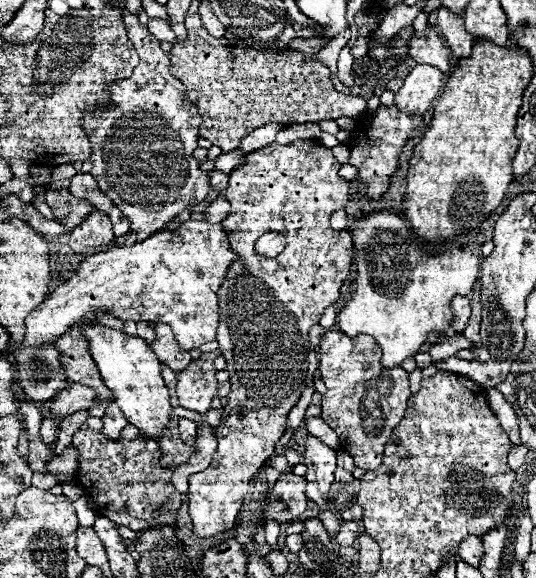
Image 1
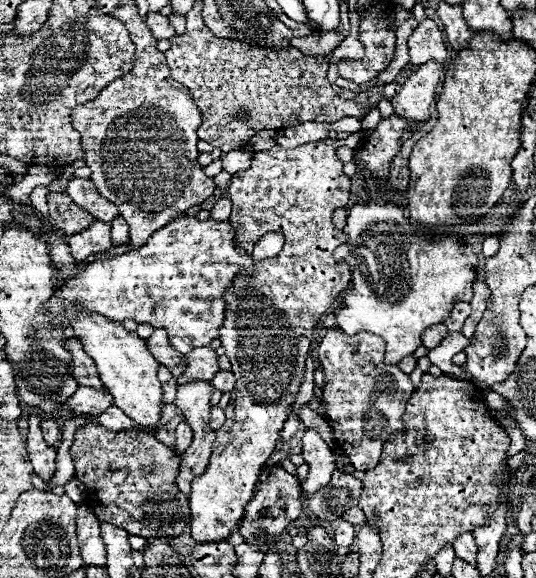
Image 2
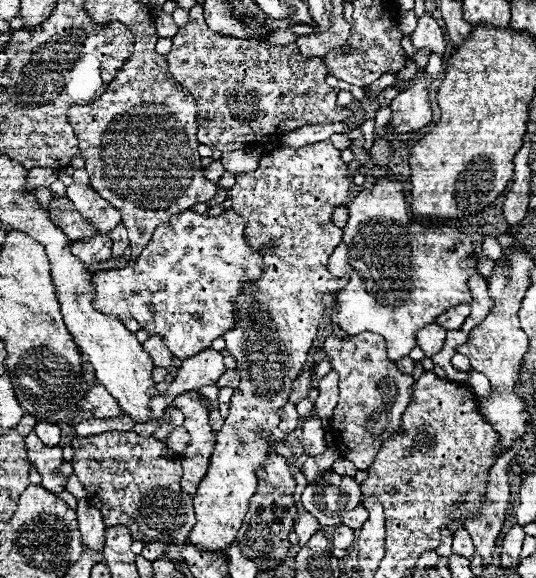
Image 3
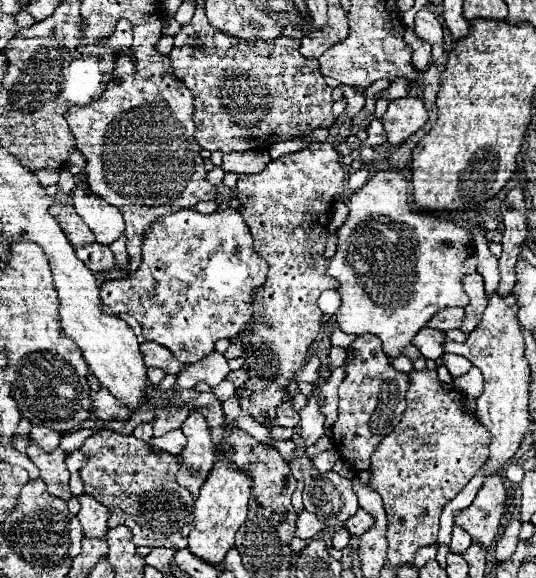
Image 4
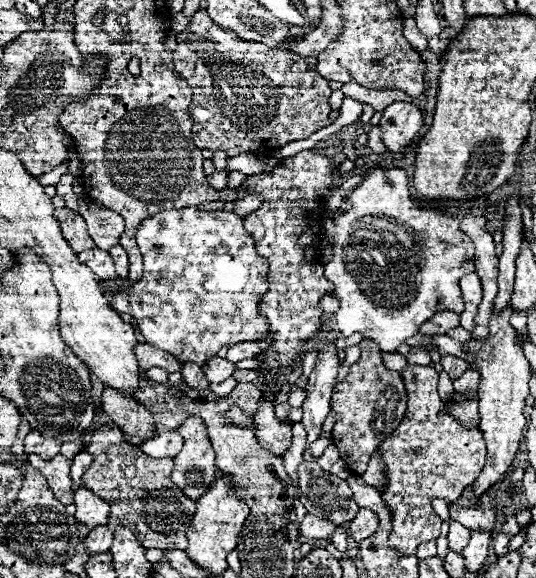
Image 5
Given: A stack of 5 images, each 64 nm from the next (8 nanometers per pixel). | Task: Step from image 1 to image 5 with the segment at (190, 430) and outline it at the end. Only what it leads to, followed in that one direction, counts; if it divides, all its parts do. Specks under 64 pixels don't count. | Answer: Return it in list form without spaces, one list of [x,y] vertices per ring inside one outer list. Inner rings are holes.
[[[168,432],[168,434],[162,434],[162,436],[154,436],[150,440],[144,440],[140,444],[142,452],[152,456],[152,458],[164,458],[164,456],[172,456],[178,454],[182,450],[184,442],[182,442],[182,436],[178,432]]]

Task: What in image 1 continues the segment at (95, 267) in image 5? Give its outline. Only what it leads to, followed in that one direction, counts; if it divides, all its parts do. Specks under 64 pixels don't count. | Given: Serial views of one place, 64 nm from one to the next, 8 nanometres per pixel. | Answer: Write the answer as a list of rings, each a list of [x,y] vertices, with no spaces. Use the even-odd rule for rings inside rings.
[[[94,210],[86,216],[86,220],[82,220],[70,234],[70,248],[76,254],[84,254],[90,248],[108,244],[114,240],[112,234],[112,222],[106,214],[102,214],[100,210]]]

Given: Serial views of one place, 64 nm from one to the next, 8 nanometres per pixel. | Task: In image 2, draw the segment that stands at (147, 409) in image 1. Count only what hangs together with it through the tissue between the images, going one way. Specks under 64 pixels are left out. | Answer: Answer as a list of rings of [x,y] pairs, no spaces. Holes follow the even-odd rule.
[[[66,306],[66,314],[74,328],[74,336],[84,344],[86,354],[96,362],[98,376],[106,390],[114,396],[114,404],[126,412],[142,428],[158,428],[164,408],[164,392],[158,380],[160,364],[146,348],[146,340],[138,338],[134,332],[128,332],[122,324],[102,316],[76,316],[78,310],[74,306]]]

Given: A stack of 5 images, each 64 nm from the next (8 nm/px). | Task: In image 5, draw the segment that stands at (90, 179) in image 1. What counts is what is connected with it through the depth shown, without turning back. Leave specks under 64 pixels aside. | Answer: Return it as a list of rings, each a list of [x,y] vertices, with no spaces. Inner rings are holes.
[[[82,196],[78,204],[80,204],[80,216],[86,220],[88,232],[96,242],[96,246],[102,250],[108,250],[114,244],[118,244],[118,238],[124,230],[122,216],[116,214],[114,210],[106,210],[98,206],[92,200],[86,200],[86,196]]]

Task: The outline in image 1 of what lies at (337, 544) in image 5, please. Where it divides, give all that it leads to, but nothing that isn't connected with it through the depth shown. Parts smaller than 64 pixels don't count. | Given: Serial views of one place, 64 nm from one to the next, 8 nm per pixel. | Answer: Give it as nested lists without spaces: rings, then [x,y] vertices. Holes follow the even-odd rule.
[[[342,522],[340,532],[336,534],[336,542],[338,542],[340,546],[352,546],[354,540],[358,538],[358,534],[360,534],[358,528],[360,528],[360,526],[358,526],[356,522]]]

